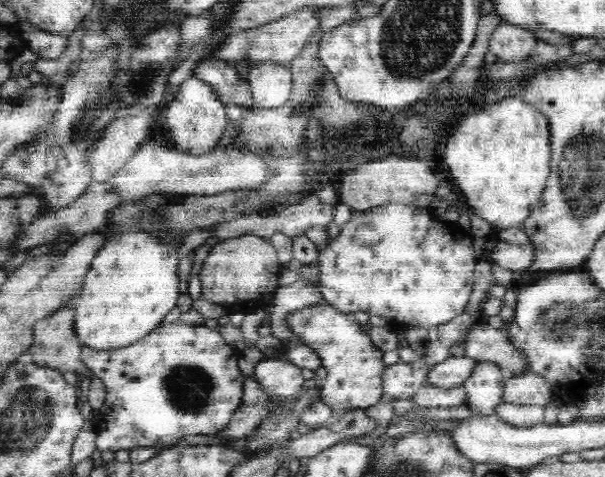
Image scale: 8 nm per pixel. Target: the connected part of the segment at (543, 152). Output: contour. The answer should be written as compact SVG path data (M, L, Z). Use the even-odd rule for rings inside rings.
M519 93L506 97L501 102L488 104L481 110L466 112L458 126L450 130L454 130L454 134L446 144L446 164L456 178L461 199L474 209L478 217L488 221L495 229L521 225L541 200L551 171L550 117Z

